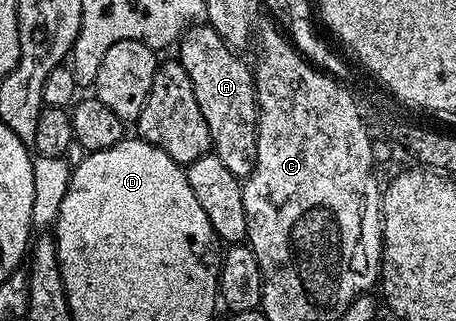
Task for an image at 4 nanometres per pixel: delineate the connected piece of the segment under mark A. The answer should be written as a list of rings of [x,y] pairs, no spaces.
[[[195,23],[182,34],[177,42],[176,59],[188,71],[188,79],[192,79],[192,91],[196,91],[196,103],[200,103],[200,111],[204,115],[204,123],[208,123],[212,151],[239,179],[249,177],[256,163],[256,143],[258,142],[258,90],[254,88],[254,74],[251,66],[241,61],[239,54],[216,35],[216,31],[205,23]]]

